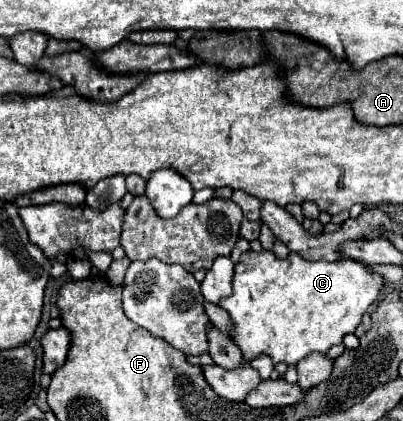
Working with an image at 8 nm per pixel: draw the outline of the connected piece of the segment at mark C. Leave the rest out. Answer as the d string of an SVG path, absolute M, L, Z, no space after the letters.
M249 251L243 253L241 261L235 267L233 295L221 299L219 305L231 317L231 339L241 349L247 363L257 359L259 355L269 355L273 365L281 361L285 365L297 365L309 353L327 353L331 345L341 343L347 333L353 333L355 327L361 323L363 313L369 309L371 303L377 301L383 285L385 283L381 275L369 273L367 265L355 259L341 259L335 263L309 263L293 253L281 261L269 251Z

